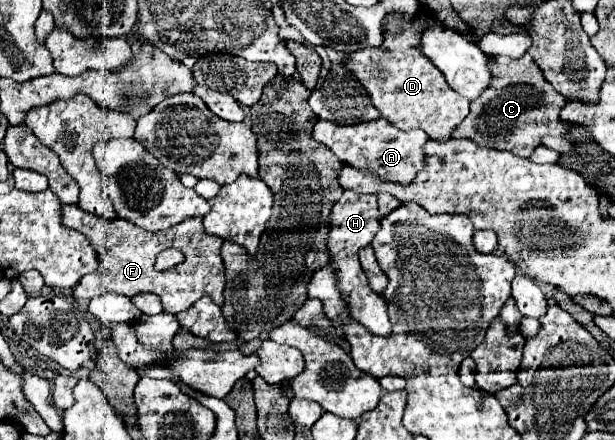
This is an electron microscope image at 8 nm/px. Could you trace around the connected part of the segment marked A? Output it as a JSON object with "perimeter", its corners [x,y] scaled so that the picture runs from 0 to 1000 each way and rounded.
{"perimeter":[[[623,266],[580,284],[545,284],[538,275],[515,275],[509,289],[509,316],[532,330],[554,370],[574,375],[577,384],[600,384],[603,393],[613,393],[613,402],[649,420],[665,420],[665,411],[672,411],[672,402],[691,380],[688,334],[691,320],[698,320],[694,302],[688,302],[685,293],[652,298]]]}

